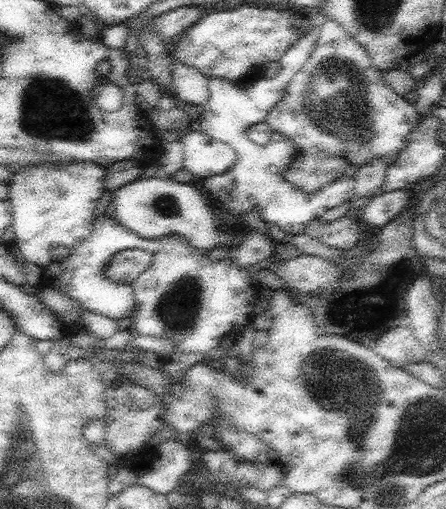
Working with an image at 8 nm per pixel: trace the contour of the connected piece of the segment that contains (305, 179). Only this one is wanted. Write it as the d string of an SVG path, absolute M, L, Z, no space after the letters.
M334 19L326 20L319 31L313 53L307 63L293 76L287 93L275 104L266 117L273 132L279 132L293 140L300 159L287 171L287 182L305 193L321 192L343 176L355 178L359 168L367 166L375 157L385 156L391 165L395 157L407 148L407 139L420 122L416 108L417 88L412 97L397 93L373 65L369 52Z

